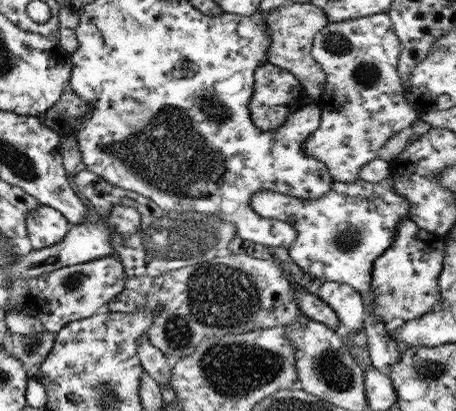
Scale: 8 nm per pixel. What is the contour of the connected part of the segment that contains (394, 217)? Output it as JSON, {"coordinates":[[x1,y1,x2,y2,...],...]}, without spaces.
{"coordinates":[[391,174,382,182,366,182,358,179,356,182,333,181,332,188,318,200,300,200,273,190,261,190,251,198,253,209,263,217,273,218,280,222,290,223,298,231,296,240,289,246,289,255,299,268,323,281,339,282,349,285,358,291,363,298,366,312,366,340,372,367,389,376,390,367,400,361,401,345,390,336,386,323,372,313,374,297,372,297,371,272,375,258,390,248,394,240,397,224,409,218,409,202,395,192]]}

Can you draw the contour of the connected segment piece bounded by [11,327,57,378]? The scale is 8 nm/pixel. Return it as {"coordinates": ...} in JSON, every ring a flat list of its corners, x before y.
{"coordinates":[[36,327,32,334,12,335,12,354,22,362,28,378,38,375,42,362,54,348,56,335,39,327]]}

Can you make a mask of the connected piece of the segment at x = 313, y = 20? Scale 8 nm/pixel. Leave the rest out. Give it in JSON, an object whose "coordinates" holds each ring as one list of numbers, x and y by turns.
{"coordinates":[[294,3,290,6,277,6,270,9,264,16,263,21,269,30,270,44,267,48,268,62,284,68,294,74,301,82,302,88,307,94,318,100,325,89,325,72,311,55,313,40,319,30,327,24,328,19,323,8,316,7,312,3]]}

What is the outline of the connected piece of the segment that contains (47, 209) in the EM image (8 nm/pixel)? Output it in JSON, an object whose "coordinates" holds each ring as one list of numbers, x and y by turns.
{"coordinates":[[39,204,27,214,28,238,34,249,58,244,71,228,64,215,50,206]]}

